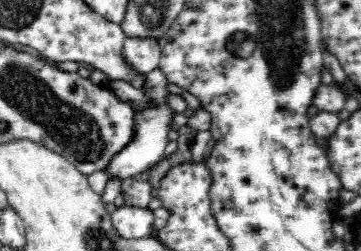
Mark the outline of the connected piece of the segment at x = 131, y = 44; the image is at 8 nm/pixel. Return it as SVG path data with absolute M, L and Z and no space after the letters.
M127 37L124 41L124 56L134 70L150 73L159 68L161 47L159 39L148 37Z

